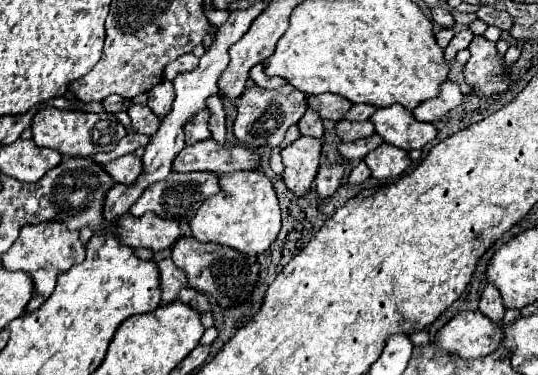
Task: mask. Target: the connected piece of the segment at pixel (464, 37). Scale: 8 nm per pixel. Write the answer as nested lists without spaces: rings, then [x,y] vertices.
[[[467,28],[467,30],[457,32],[457,34],[453,36],[453,40],[449,42],[449,46],[444,49],[445,60],[450,62],[459,50],[467,48],[467,46],[469,46],[469,42],[471,42],[471,38],[473,38],[473,32],[469,32],[469,28]]]

